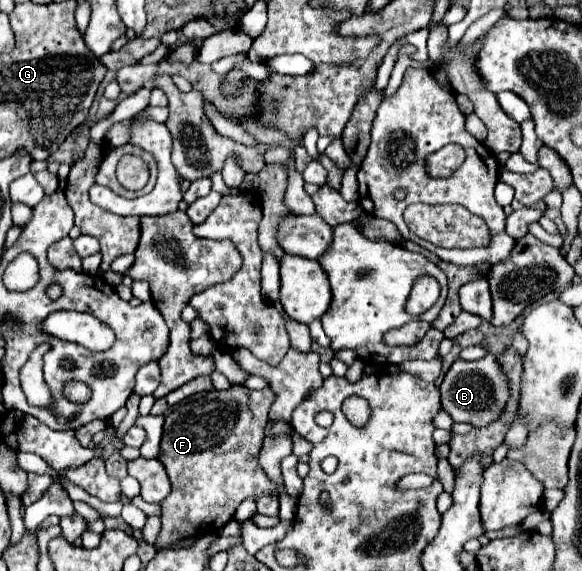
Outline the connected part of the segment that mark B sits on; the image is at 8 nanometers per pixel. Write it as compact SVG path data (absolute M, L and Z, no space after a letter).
M486 354L484 358L474 362L458 358L446 372L444 382L440 384L440 394L442 406L444 410L448 410L448 414L452 414L454 422L468 422L476 428L494 422L510 396L508 382L504 382L504 374L500 374L500 366L496 366L494 354Z

